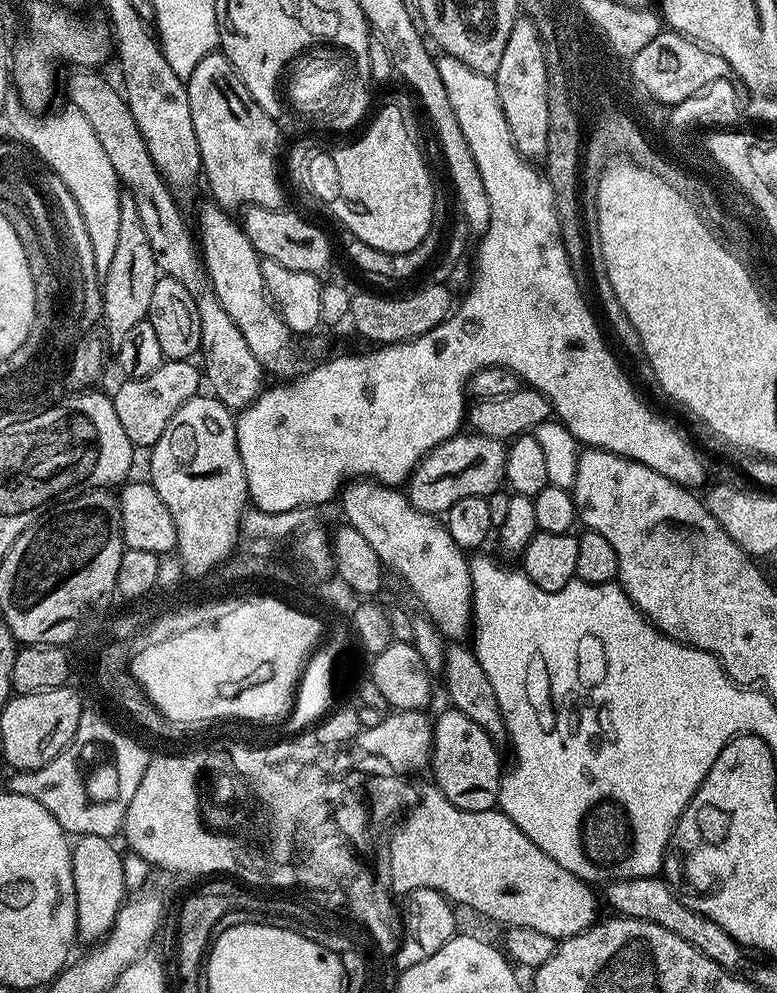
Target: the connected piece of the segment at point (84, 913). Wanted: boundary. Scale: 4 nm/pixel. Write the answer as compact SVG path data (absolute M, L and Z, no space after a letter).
M82 836L71 845L72 873L76 887L76 919L81 941L96 942L112 929L120 905L125 903L121 853L116 853L113 841L106 836Z

